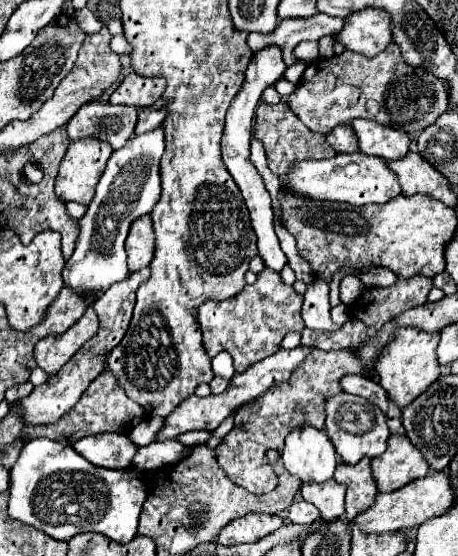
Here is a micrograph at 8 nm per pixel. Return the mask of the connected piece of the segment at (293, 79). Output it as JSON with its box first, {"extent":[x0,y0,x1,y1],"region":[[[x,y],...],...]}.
{"extent":[286,62,306,84],"region":[[[297,62],[296,64],[289,66],[286,70],[286,79],[291,83],[298,84],[302,80],[302,75],[306,69],[305,62]]]}

